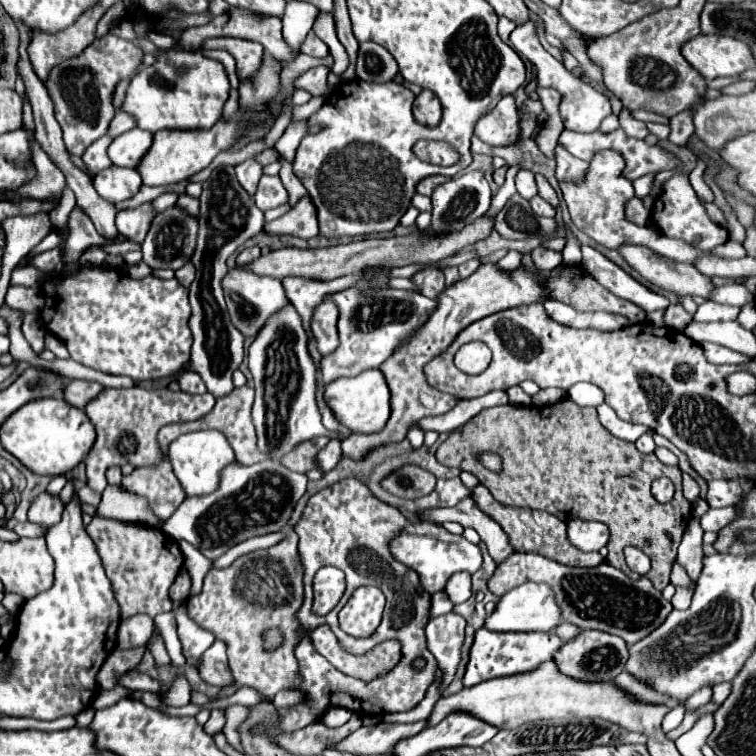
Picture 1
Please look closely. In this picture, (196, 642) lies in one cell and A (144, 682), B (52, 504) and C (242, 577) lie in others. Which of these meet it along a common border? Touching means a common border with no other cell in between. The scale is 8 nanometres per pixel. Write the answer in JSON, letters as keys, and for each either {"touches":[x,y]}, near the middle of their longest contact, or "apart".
{"A":"apart","B":"apart","C":{"touches":[195,622]}}

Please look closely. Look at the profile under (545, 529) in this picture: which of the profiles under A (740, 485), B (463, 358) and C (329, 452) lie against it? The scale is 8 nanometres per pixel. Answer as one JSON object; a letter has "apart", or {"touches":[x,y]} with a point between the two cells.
{"A":"apart","B":"apart","C":"apart"}

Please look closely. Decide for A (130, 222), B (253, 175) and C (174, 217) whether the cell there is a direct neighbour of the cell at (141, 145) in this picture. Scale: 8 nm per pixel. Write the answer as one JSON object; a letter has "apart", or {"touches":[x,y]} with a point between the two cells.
{"A":"apart","B":"apart","C":"apart"}

